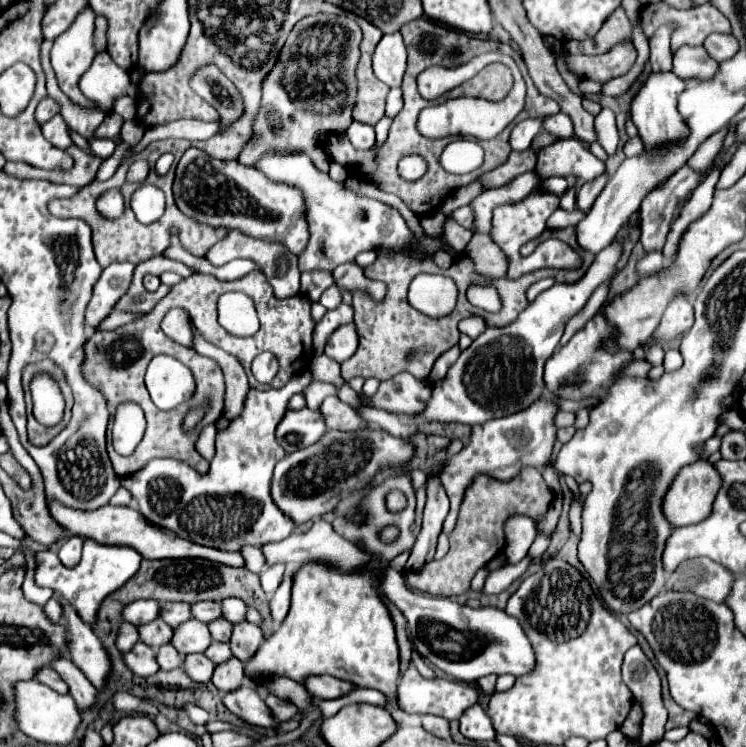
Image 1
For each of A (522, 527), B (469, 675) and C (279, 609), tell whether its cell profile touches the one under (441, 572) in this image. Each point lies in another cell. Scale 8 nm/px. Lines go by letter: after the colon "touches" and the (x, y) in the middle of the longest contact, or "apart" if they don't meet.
A: touches (506, 520)
B: touches (433, 594)
C: apart

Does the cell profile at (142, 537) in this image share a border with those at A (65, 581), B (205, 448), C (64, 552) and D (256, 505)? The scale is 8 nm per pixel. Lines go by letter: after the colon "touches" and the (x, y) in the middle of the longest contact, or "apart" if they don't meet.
A: touches (116, 544)
B: apart
C: touches (76, 534)
D: touches (180, 536)

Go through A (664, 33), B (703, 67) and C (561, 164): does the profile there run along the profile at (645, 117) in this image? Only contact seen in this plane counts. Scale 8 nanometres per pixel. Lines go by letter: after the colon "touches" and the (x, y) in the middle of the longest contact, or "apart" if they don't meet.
A: touches (662, 70)
B: touches (677, 75)
C: apart

